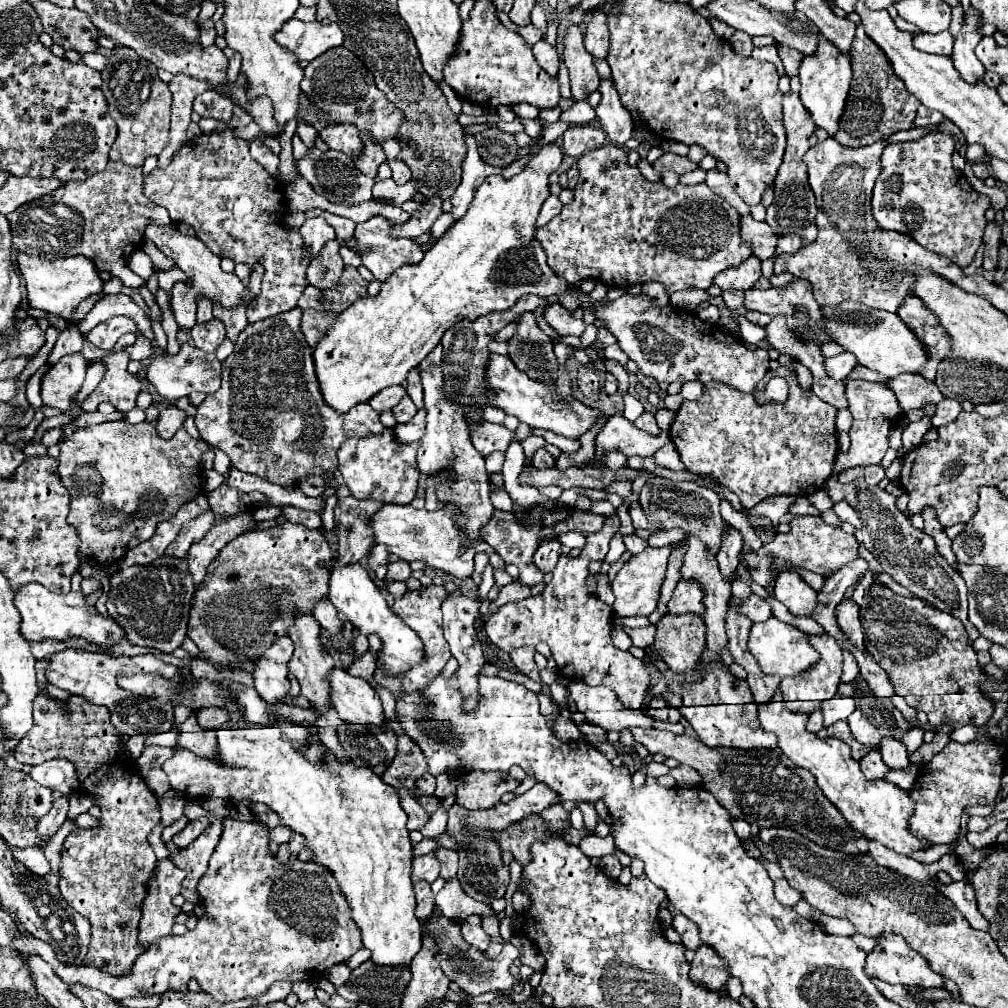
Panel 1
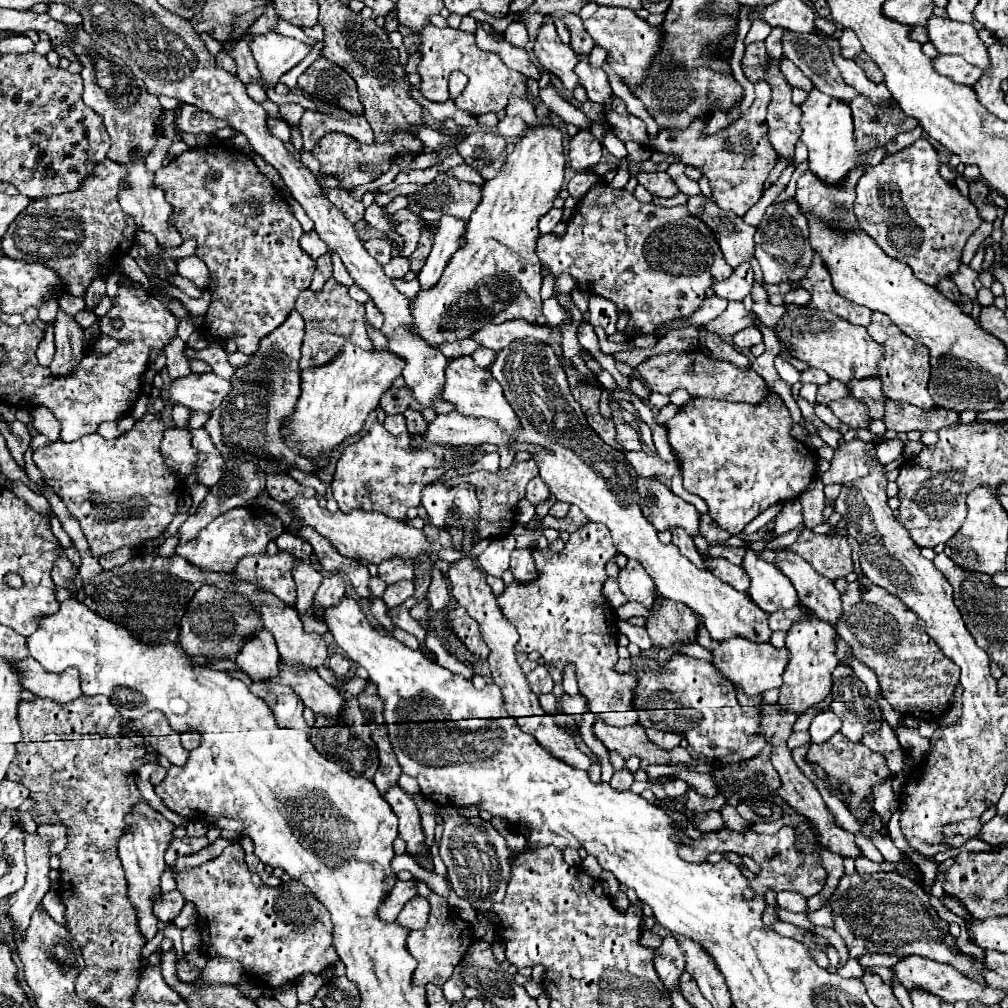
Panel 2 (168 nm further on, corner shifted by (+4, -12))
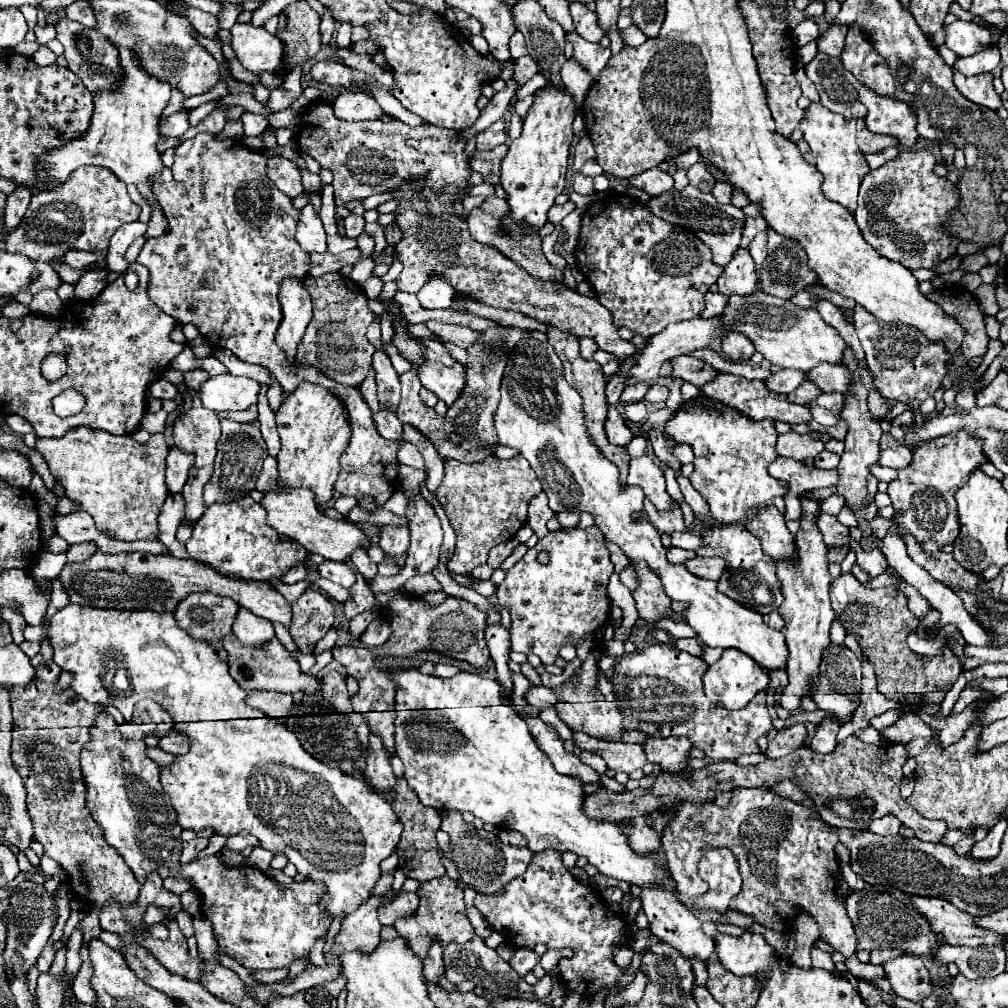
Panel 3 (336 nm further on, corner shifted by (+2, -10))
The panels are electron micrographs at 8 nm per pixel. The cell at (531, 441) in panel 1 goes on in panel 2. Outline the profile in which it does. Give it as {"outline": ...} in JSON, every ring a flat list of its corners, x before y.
{"outline":[[526,498,521,499,517,505,517,521,526,525,535,515,535,509]]}

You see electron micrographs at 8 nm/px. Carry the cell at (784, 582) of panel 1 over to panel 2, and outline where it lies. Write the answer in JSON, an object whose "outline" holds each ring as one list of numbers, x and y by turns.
{"outline":[[745,546,745,556,741,568,747,572,751,586,747,590,749,598,767,614,797,606,797,592,787,580,787,576,777,570,771,562,761,558,761,552]]}

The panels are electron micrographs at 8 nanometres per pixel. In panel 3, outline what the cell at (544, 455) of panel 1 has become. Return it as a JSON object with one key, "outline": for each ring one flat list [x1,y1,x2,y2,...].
{"outline":[[539,492,537,496,533,496,533,500,529,502,529,518,527,518,527,524,535,530,535,534,539,538,543,538,549,532,545,524,553,516,555,516,555,512,549,508,549,504,545,500,545,492]]}

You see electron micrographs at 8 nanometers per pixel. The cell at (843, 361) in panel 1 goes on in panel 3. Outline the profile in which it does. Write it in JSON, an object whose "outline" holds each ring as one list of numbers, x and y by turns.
{"outline":[[779,370,777,374,771,374,765,384,769,390,773,392,781,392,781,394,791,394,795,388,799,388,803,382,807,382,807,376,803,372,797,370]]}

